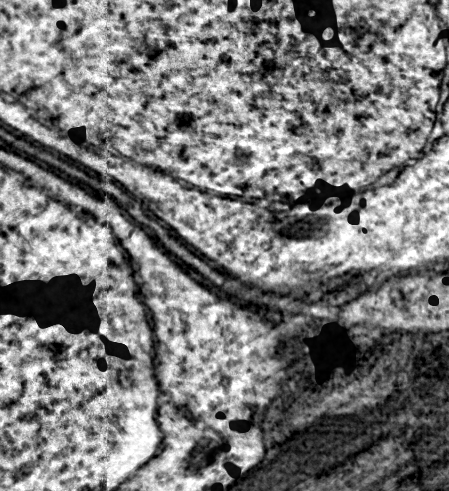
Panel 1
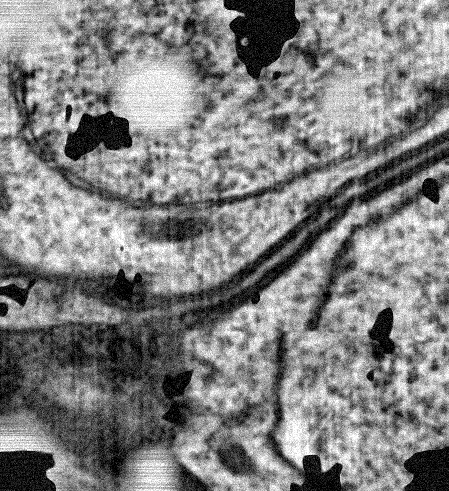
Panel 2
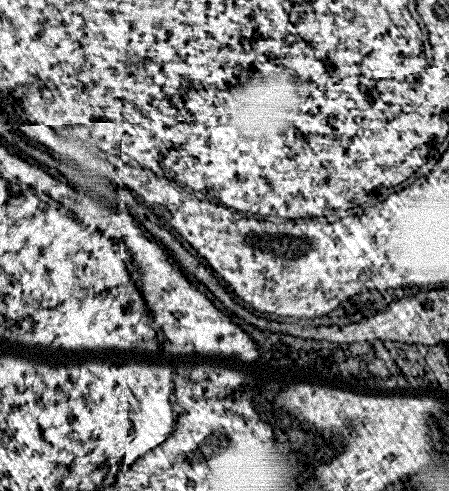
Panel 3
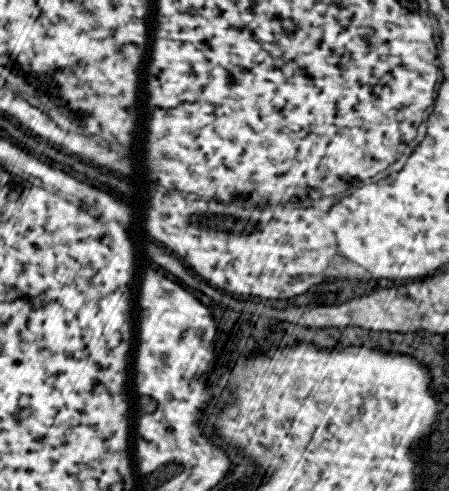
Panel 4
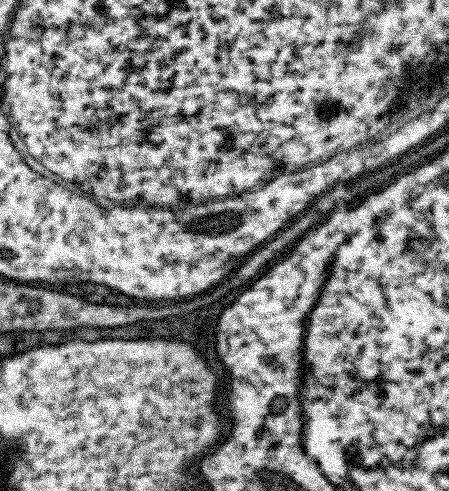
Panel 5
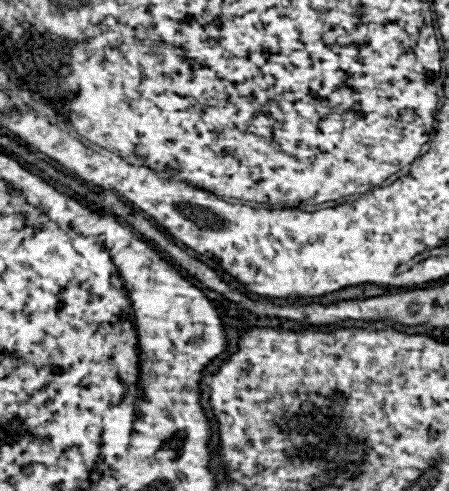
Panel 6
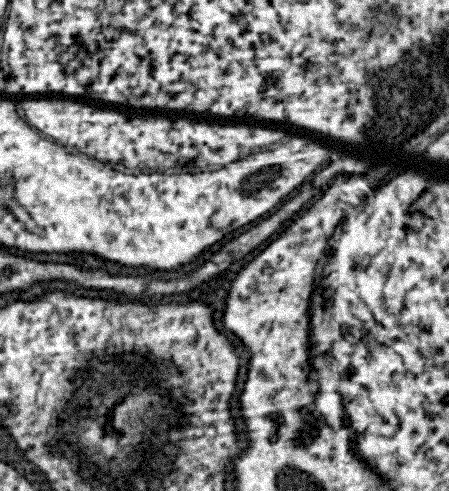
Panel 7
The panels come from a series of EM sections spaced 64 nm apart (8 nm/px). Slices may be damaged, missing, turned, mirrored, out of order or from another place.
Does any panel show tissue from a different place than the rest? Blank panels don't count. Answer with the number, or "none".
none

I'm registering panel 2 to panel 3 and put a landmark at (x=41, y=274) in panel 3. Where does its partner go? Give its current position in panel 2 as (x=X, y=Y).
(x=434, y=253)

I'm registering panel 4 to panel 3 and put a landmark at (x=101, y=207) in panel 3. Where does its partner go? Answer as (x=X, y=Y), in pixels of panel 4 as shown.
(x=118, y=198)

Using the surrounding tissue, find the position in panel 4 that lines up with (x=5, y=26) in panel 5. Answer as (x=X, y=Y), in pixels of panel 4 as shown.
(x=436, y=26)

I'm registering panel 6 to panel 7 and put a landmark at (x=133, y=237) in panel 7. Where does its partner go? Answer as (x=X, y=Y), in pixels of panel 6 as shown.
(x=312, y=268)

